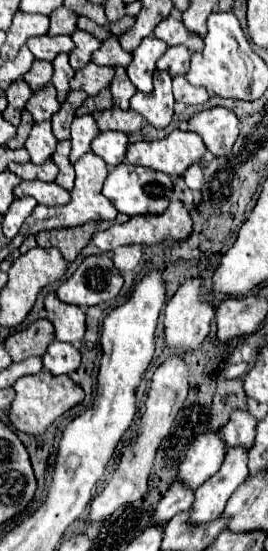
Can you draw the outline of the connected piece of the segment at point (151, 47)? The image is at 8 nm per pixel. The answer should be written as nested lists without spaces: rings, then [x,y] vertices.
[[[147,36],[133,52],[133,62],[127,66],[129,80],[135,84],[135,88],[143,94],[149,94],[153,88],[153,72],[157,70],[157,58],[163,56],[167,50],[167,44],[159,38]]]

